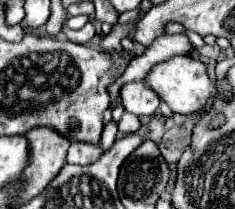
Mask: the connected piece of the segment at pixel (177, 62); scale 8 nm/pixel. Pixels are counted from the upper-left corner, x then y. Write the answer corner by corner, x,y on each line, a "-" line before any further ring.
188,54
172,56
170,60
158,62
156,66
152,66
144,82
148,88
152,88
158,94
162,102
166,102
172,108
172,112
178,112
178,114
190,114
190,112
204,110
204,106
210,102
210,96
216,98
216,86
210,84
206,66

